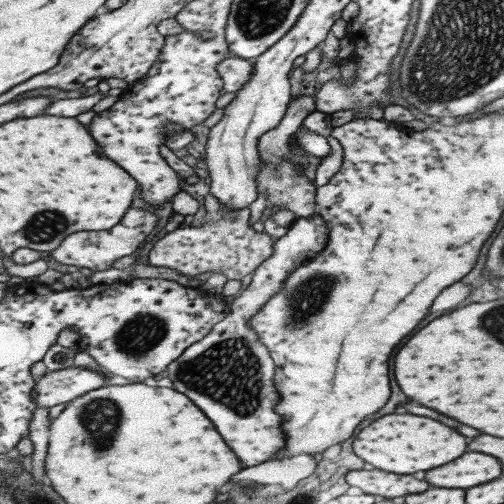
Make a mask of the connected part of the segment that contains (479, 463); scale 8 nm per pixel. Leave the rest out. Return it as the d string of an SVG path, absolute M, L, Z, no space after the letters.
M465 452L463 456L425 472L425 480L437 488L471 488L501 476L501 466L493 456Z

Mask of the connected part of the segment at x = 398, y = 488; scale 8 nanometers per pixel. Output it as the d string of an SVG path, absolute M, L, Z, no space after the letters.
M355 470L345 474L345 482L349 486L361 488L365 494L397 498L411 492L423 492L429 488L425 480L417 480L413 476L393 476L379 470Z

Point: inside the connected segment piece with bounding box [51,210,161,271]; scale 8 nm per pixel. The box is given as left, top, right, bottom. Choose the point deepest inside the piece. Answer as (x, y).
(99, 250)

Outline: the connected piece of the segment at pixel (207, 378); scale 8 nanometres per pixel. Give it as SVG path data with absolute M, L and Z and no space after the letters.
M315 214L307 216L307 218L297 218L288 229L287 234L276 239L273 255L261 263L261 266L253 272L251 282L239 297L234 299L231 305L231 313L226 316L226 319L216 324L213 331L205 339L191 344L168 367L168 376L173 381L174 389L183 392L185 396L191 396L191 400L195 400L195 404L199 404L199 408L203 408L203 412L207 412L207 416L211 416L211 420L215 420L215 426L219 428L219 432L223 432L223 436L227 436L227 444L231 444L235 448L235 452L239 452L239 458L247 466L255 466L255 464L263 464L267 460L275 459L275 456L287 446L287 434L281 426L283 418L275 410L275 406L281 402L281 394L275 386L277 366L271 358L269 348L259 340L257 330L251 327L251 318L257 315L277 292L283 290L289 276L301 264L309 261L309 258L313 258L315 254L323 250L328 239L329 229L321 216Z

